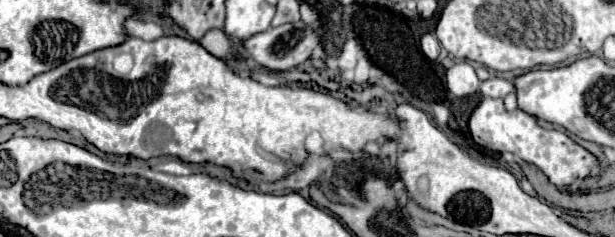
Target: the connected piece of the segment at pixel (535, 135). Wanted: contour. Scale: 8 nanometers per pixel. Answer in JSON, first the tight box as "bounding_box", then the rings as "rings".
{"bounding_box":[469,98,599,188],"rings":[[[483,98],[469,118],[469,132],[475,144],[491,152],[511,152],[525,162],[535,164],[557,188],[567,188],[577,178],[585,180],[593,168],[599,168],[597,156],[585,150],[583,146],[579,146],[577,142],[573,142],[565,132],[559,132],[553,128],[547,130],[539,126],[535,116],[519,108],[513,112],[507,112],[503,106],[503,100]]]}

